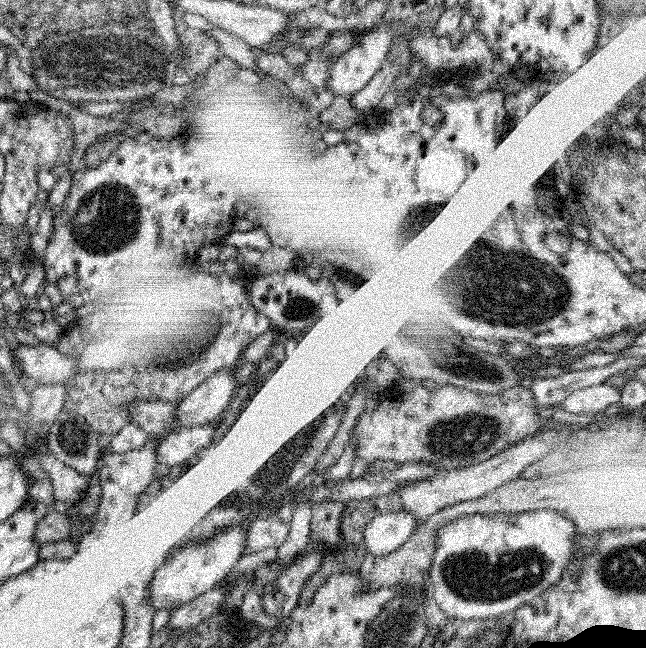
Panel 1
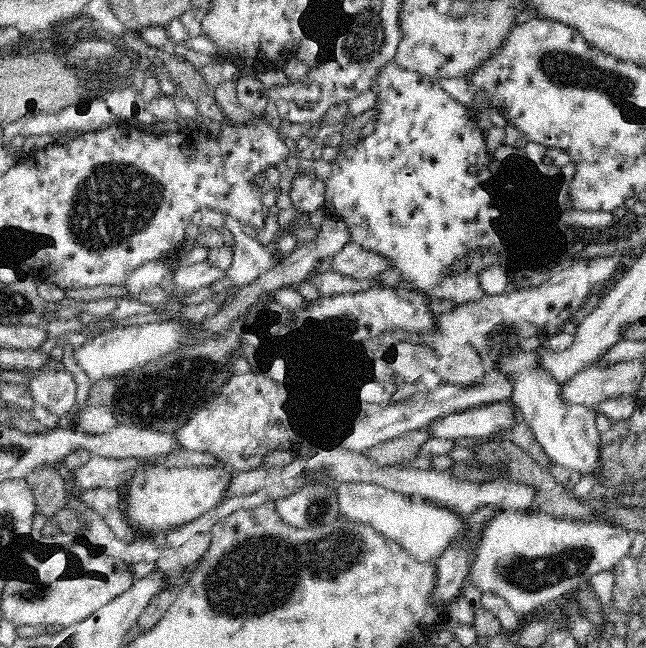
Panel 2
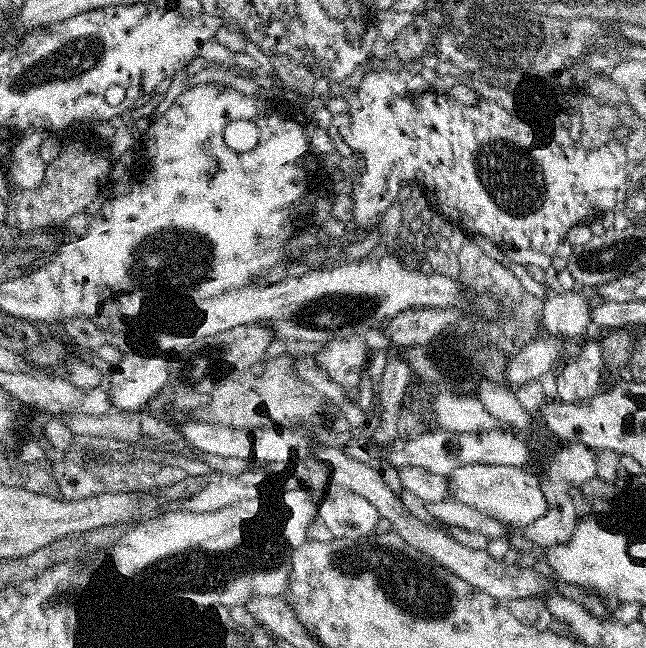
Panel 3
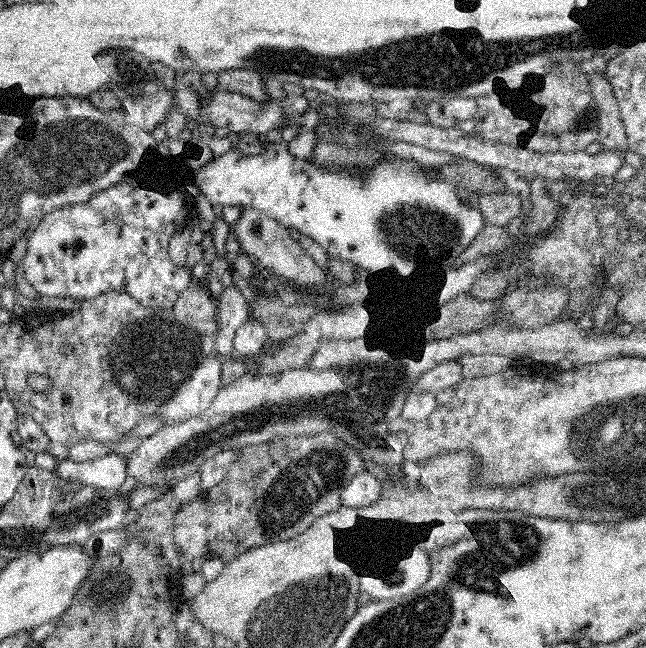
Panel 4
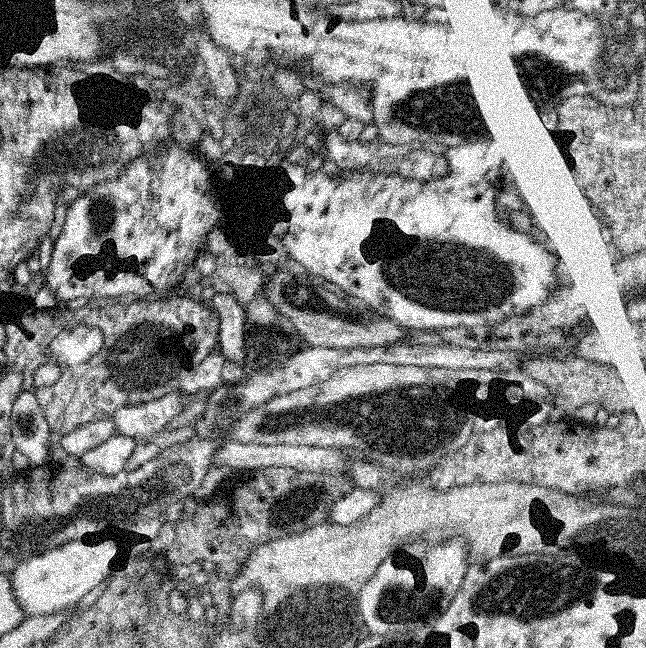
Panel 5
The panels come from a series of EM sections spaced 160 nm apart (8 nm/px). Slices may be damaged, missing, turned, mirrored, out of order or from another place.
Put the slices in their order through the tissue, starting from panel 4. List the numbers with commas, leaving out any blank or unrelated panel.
4, 5, 1, 3, 2

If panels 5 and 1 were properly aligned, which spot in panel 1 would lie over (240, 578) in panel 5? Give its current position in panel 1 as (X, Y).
(316, 612)

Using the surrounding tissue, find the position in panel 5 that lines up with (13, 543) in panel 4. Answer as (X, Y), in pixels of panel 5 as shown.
(5, 547)

